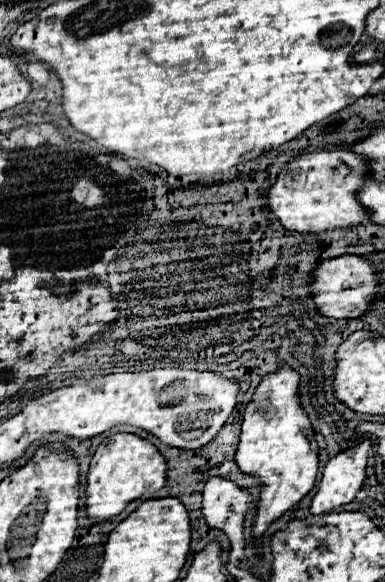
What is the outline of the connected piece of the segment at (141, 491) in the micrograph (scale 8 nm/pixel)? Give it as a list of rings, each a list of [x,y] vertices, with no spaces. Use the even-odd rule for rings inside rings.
[[[114,433],[106,437],[90,463],[88,487],[86,487],[86,509],[94,523],[110,519],[124,511],[134,499],[150,499],[158,489],[164,487],[168,461],[148,439],[134,433]]]

